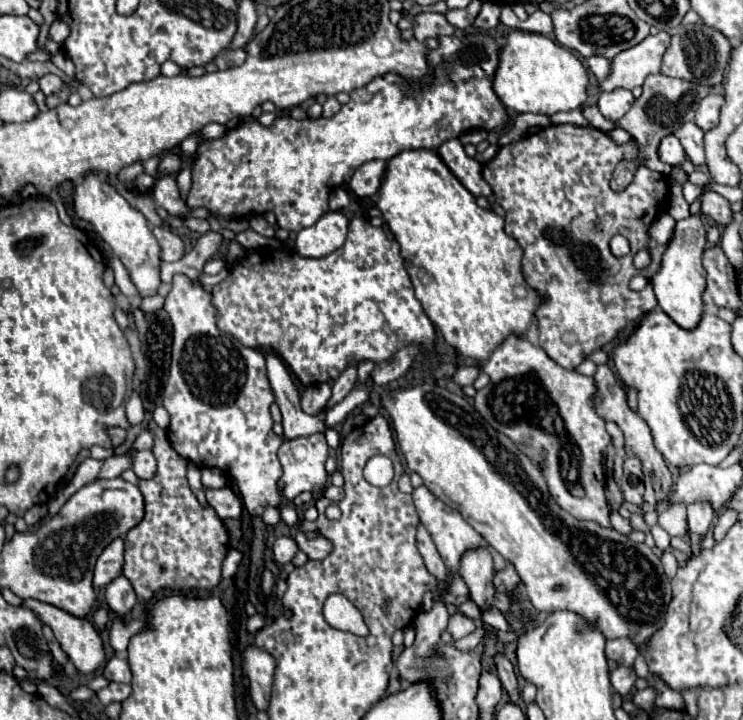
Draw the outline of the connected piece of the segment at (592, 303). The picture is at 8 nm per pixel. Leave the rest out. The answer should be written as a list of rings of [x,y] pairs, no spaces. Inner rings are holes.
[[[550,125],[534,135],[522,137],[516,143],[500,147],[496,157],[488,161],[482,171],[484,179],[494,191],[496,203],[506,211],[506,235],[516,239],[524,251],[524,281],[542,297],[542,303],[534,313],[538,319],[540,347],[552,361],[570,371],[574,371],[594,349],[610,343],[626,325],[638,321],[658,305],[650,283],[642,291],[632,291],[628,283],[634,275],[650,279],[656,273],[656,267],[660,267],[664,245],[658,245],[650,251],[652,261],[644,269],[636,269],[632,259],[640,249],[648,247],[648,227],[664,211],[664,203],[670,199],[668,181],[640,165],[632,183],[622,193],[614,193],[610,189],[614,167],[624,159],[636,159],[636,155],[638,151],[634,141],[616,145],[604,131],[596,127]],[[616,233],[624,235],[630,243],[630,253],[624,257],[614,257],[608,249],[608,243]]]

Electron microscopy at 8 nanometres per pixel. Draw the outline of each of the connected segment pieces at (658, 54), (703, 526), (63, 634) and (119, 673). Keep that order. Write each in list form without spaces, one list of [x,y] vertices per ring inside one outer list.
[[[660,31],[658,35],[648,35],[636,47],[618,53],[610,63],[610,75],[598,81],[598,89],[614,91],[614,89],[634,89],[642,85],[648,75],[660,71],[668,39],[670,35]]]
[[[698,501],[688,505],[688,529],[690,529],[690,543],[694,553],[700,553],[700,539],[706,535],[710,529],[714,517],[714,509],[708,501]]]
[[[24,599],[22,605],[28,607],[44,625],[48,625],[54,631],[54,637],[58,639],[62,649],[68,653],[70,661],[76,665],[78,671],[92,673],[104,663],[104,645],[102,645],[102,639],[100,639],[98,631],[92,625],[92,621],[88,621],[86,617],[74,617],[72,613],[68,613],[64,609],[58,609],[50,603],[42,603],[42,601],[36,601],[36,599]]]
[[[112,657],[104,669],[102,669],[102,677],[108,679],[108,681],[118,681],[118,683],[130,683],[132,679],[132,673],[130,673],[130,667],[128,667],[128,661],[122,659],[122,657]]]

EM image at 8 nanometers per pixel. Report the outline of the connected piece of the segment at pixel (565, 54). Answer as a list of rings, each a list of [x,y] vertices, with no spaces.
[[[510,31],[498,53],[498,69],[492,89],[502,105],[516,113],[554,115],[558,111],[578,109],[586,101],[588,73],[582,63],[562,45],[546,35],[528,31]]]

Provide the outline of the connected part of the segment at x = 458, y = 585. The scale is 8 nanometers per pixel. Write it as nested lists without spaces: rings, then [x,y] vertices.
[[[424,485],[418,487],[418,489],[414,489],[412,497],[414,497],[414,505],[416,505],[416,511],[418,511],[418,515],[420,515],[422,525],[424,525],[424,527],[428,529],[428,533],[432,535],[432,539],[434,539],[434,543],[436,543],[436,549],[440,551],[446,567],[448,567],[450,573],[452,573],[452,591],[450,591],[450,593],[455,596],[469,597],[468,587],[466,583],[462,581],[462,577],[458,575],[458,561],[460,561],[460,557],[464,555],[464,551],[468,551],[468,549],[472,549],[472,547],[482,547],[482,545],[486,547],[488,543],[482,539],[480,533],[476,533],[476,531],[462,519],[462,515],[460,515],[458,511],[450,509],[448,505],[444,505],[444,503],[442,503],[438,497],[434,497]]]

